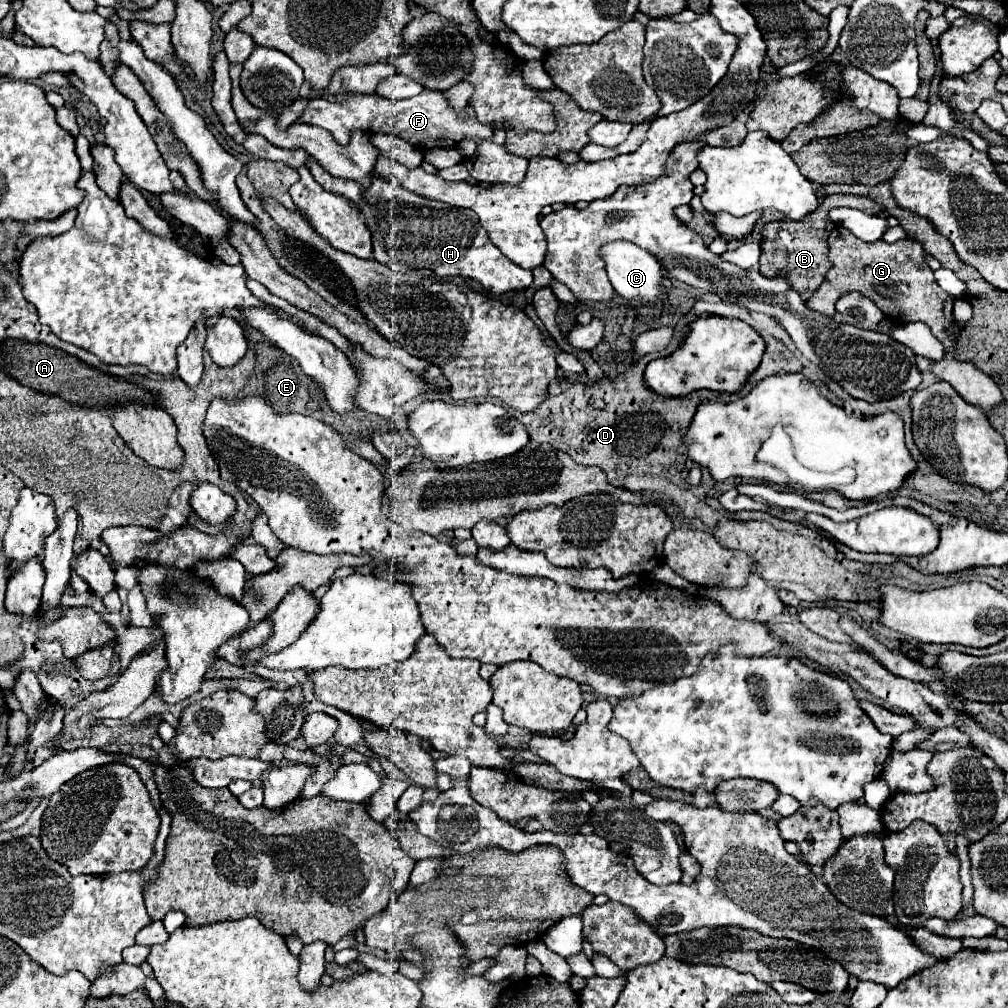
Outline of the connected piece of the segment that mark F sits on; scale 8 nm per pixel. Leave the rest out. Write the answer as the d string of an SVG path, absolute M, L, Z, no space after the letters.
M425 90L419 96L413 96L407 100L391 100L391 98L385 98L379 94L357 94L345 102L327 102L323 98L315 98L309 102L309 106L305 106L305 110L301 114L301 122L319 126L319 128L331 132L333 138L337 140L337 144L341 145L348 144L351 130L393 132L419 150L437 148L437 146L441 146L441 140L449 148L451 144L457 144L465 138L475 138L475 136L485 140L485 142L481 142L481 146L491 146L489 138L493 136L491 126L481 124L475 118L471 106L467 106L467 118L463 118L447 106L441 92L433 92L433 90Z

